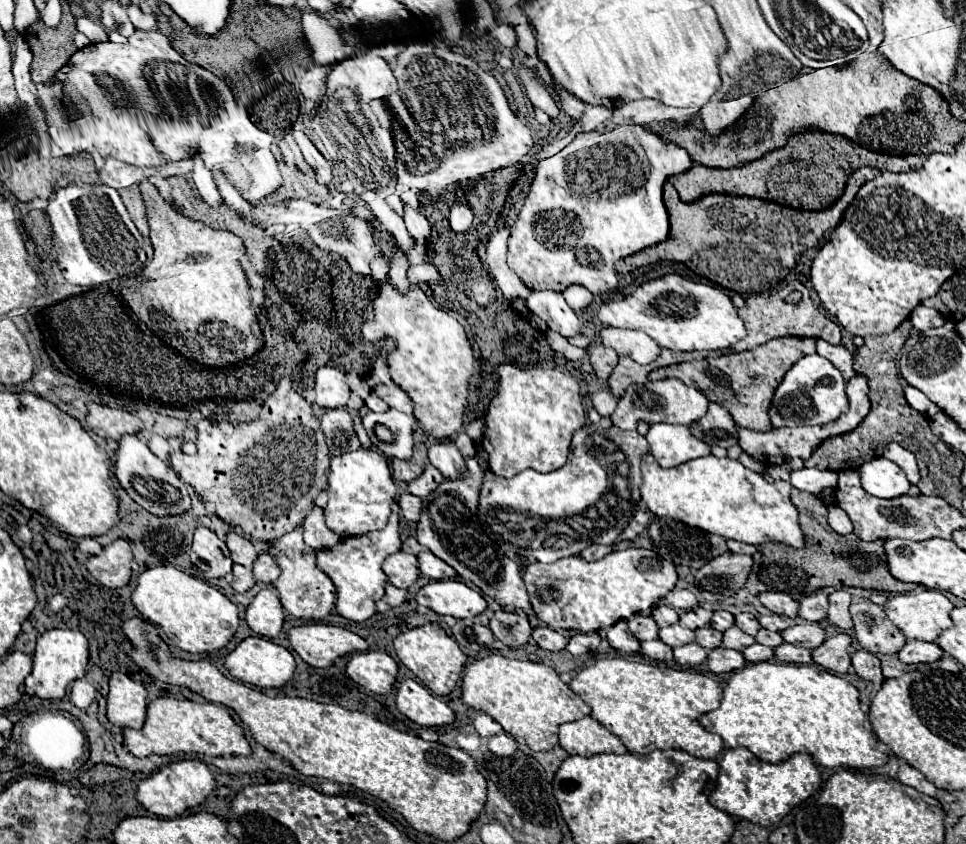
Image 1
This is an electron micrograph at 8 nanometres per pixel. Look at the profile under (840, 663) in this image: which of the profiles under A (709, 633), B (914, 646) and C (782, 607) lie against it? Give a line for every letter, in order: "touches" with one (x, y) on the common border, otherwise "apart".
A: apart
B: apart
C: apart

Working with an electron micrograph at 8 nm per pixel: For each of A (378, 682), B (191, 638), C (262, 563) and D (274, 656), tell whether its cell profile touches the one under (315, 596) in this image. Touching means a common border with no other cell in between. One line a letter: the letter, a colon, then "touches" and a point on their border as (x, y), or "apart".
A: apart
B: apart
C: touches (278, 567)
D: apart

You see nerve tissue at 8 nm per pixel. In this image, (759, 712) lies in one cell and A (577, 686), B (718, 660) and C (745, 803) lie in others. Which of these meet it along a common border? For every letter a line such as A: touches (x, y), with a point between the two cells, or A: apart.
A: touches (711, 731)
B: touches (738, 669)
C: touches (769, 761)

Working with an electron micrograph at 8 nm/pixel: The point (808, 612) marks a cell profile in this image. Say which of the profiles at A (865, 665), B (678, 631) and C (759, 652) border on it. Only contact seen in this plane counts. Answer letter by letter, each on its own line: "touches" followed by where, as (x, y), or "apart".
A: apart
B: apart
C: apart

